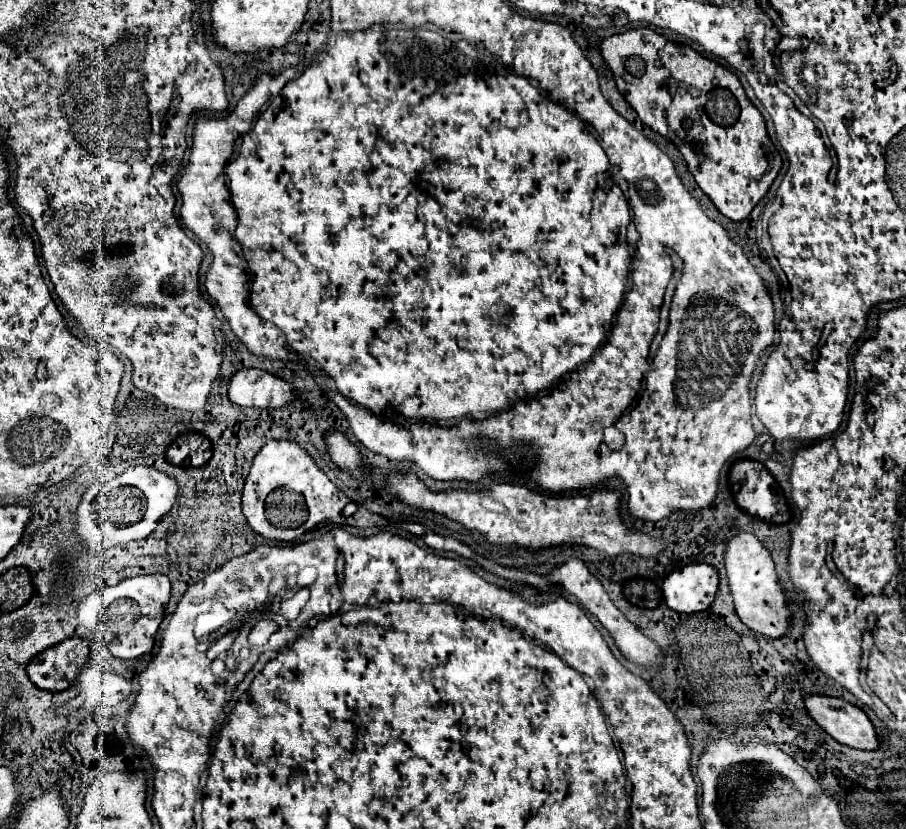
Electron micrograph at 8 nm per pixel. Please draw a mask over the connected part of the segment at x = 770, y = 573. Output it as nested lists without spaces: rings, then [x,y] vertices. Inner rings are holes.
[[[738,533],[728,541],[724,561],[734,609],[740,621],[756,633],[782,637],[790,623],[790,611],[786,609],[786,597],[782,587],[778,585],[778,577],[768,549],[752,533]]]

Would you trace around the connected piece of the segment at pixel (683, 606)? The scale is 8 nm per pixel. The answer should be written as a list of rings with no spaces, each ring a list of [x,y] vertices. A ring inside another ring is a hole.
[[[694,563],[664,577],[662,593],[672,611],[698,613],[712,605],[718,591],[718,573],[712,565]]]

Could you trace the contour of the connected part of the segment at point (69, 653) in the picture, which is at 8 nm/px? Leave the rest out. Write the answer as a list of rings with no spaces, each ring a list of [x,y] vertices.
[[[72,637],[36,655],[26,667],[26,673],[30,681],[44,691],[64,691],[76,683],[80,671],[90,659],[90,653],[90,639]]]

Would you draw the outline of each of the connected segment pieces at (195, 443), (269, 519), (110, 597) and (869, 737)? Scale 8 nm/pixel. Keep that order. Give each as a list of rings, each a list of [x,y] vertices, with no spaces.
[[[182,433],[166,451],[166,459],[182,467],[202,467],[212,457],[212,443],[202,433]]]
[[[270,439],[254,457],[252,461],[252,469],[246,477],[246,485],[244,485],[244,493],[242,493],[242,509],[244,515],[250,523],[250,527],[274,541],[292,541],[294,535],[290,535],[290,539],[276,539],[276,529],[284,527],[284,529],[292,529],[296,533],[294,539],[298,539],[300,533],[306,533],[310,529],[316,529],[320,525],[344,525],[344,507],[352,503],[328,477],[326,473],[316,465],[316,461],[294,441],[288,439]]]
[[[164,573],[136,575],[124,579],[114,587],[106,587],[84,597],[78,609],[78,621],[84,623],[84,627],[92,629],[94,633],[100,633],[102,639],[112,639],[106,645],[114,657],[120,659],[142,657],[150,653],[154,647],[156,631],[164,619],[166,605],[170,601],[170,587],[172,587],[170,579]]]
[[[804,695],[808,715],[838,743],[854,749],[876,749],[878,737],[866,713],[852,703],[826,695]]]

